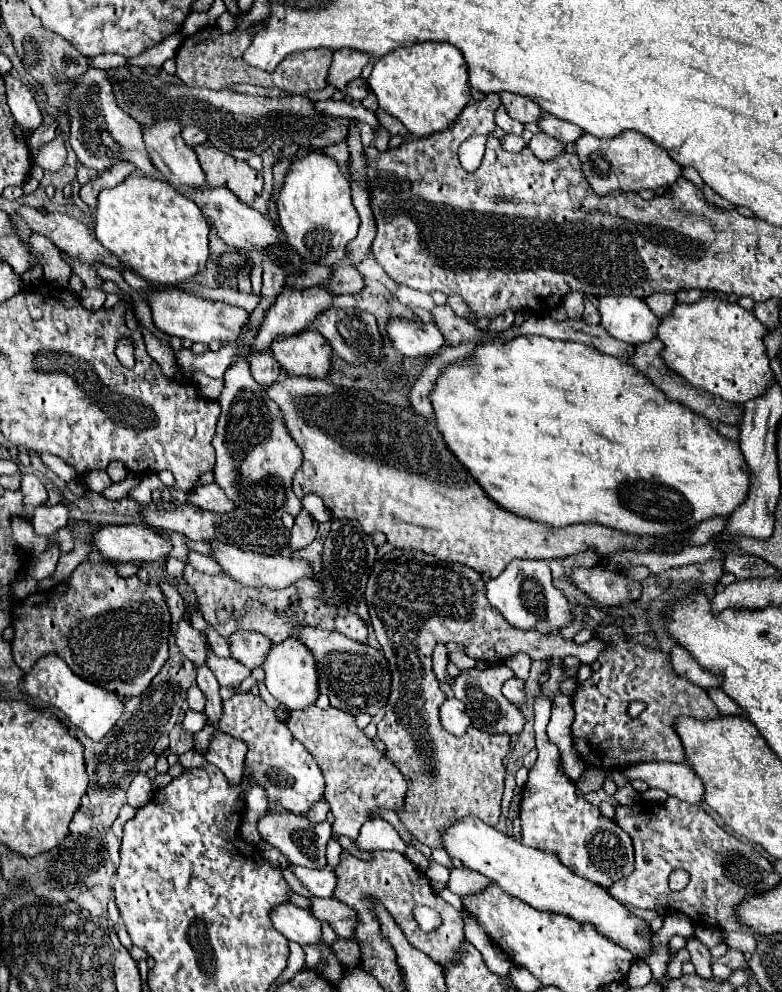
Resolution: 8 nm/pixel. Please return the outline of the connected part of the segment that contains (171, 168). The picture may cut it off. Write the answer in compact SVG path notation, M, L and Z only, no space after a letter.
M159 116L153 126L149 126L147 130L143 130L143 140L149 152L149 158L153 162L153 166L159 170L159 174L175 188L179 190L199 190L205 188L205 172L199 166L197 154L191 146L187 146L181 140L181 126L175 120L167 120L165 116Z

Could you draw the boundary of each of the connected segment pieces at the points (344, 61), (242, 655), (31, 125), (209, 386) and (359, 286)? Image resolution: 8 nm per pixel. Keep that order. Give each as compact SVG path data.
M341 48L333 52L333 64L329 68L327 82L337 90L343 90L351 80L361 76L365 64L371 62L371 56L363 56L363 52L351 52L349 48Z
M245 630L231 634L229 644L231 644L231 656L251 670L263 664L267 652L273 646L273 642L267 636L259 632L245 632Z
M7 74L7 76L3 76L3 80L5 80L5 88L7 88L7 104L9 104L15 120L17 120L17 124L23 130L33 132L43 122L43 114L41 114L41 108L35 102L35 96L15 76Z
M195 372L195 374L193 374L193 380L195 380L199 392L201 392L205 398L217 400L217 398L221 396L221 390L225 388L225 380L215 380L215 378L207 376L207 374Z
M341 264L341 266L335 266L335 272L333 272L333 278L331 282L327 284L337 296L339 294L357 294L365 288L365 280L363 280L363 274L351 266L351 264Z

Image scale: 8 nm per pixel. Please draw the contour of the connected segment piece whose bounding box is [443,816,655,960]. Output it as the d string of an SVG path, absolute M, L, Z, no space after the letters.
M465 816L463 820L457 820L455 826L445 830L443 848L451 858L459 858L467 868L491 878L505 892L521 898L533 908L565 914L577 922L593 924L599 934L609 936L615 944L627 948L637 960L647 958L653 950L651 938L655 932L643 918L629 912L629 908L623 906L619 900L613 900L609 888L591 884L589 880L583 880L575 872L567 870L567 866L561 864L555 854L523 846L513 836L497 832L475 816Z

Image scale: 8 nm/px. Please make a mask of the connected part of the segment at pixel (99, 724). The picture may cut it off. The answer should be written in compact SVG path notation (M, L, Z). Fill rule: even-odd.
M43 656L33 666L33 670L25 674L23 686L31 698L39 698L51 706L57 706L61 712L65 712L69 722L81 728L91 740L101 740L123 714L121 696L115 696L113 692L107 692L105 688L97 688L95 684L75 676L59 656Z

